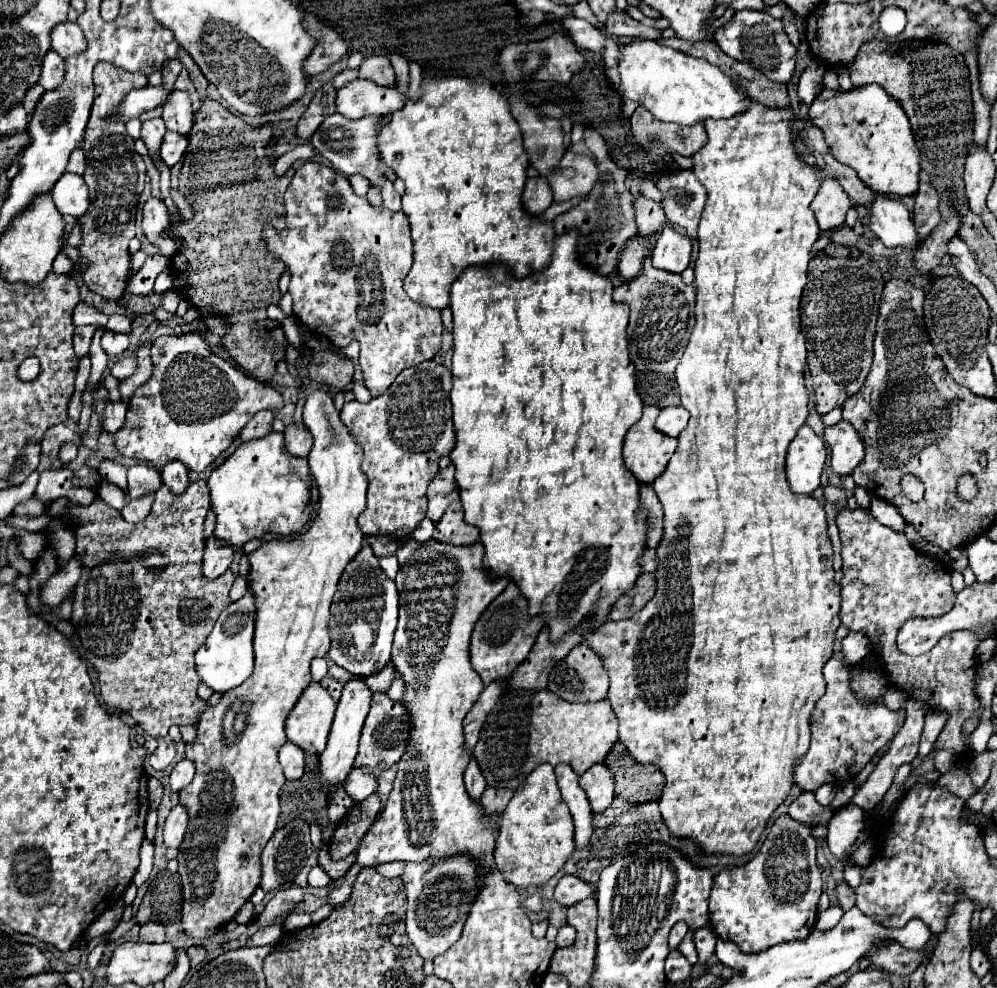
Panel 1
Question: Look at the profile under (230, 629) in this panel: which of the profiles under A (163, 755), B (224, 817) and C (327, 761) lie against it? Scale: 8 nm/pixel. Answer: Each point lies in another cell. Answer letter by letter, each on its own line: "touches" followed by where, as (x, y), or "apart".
A: apart
B: touches (252, 641)
C: apart

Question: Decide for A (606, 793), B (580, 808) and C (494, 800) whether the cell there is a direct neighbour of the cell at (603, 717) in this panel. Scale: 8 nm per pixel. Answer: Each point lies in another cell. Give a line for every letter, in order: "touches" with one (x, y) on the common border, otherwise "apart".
A: touches (590, 767)
B: touches (570, 767)
C: touches (500, 787)

